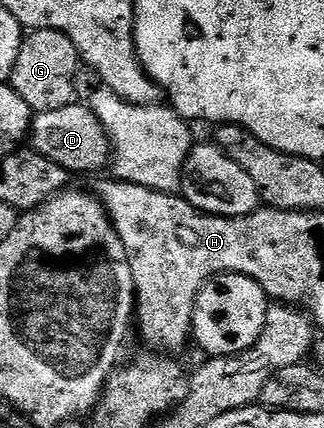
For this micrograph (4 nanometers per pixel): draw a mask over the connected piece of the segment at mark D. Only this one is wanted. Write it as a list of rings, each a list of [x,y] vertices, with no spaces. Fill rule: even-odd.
[[[82,102],[64,106],[60,110],[39,112],[33,117],[29,139],[33,151],[56,162],[71,174],[98,172],[112,160],[110,136],[93,110]]]

